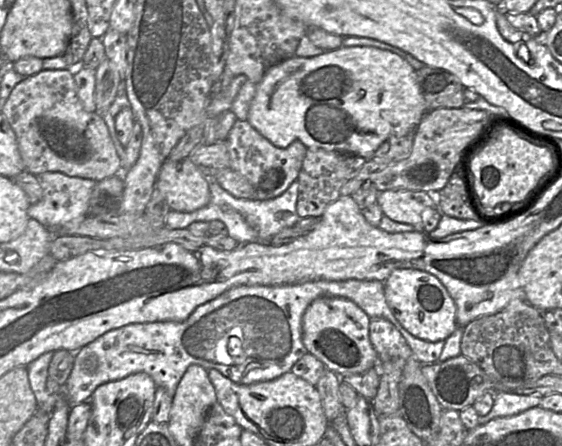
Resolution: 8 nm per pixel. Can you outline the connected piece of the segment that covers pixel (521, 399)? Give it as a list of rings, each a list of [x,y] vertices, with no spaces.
[[[496,392],[490,412],[485,416],[478,416],[478,426],[484,425],[494,418],[517,415],[528,409],[540,406],[542,397],[544,396]]]

